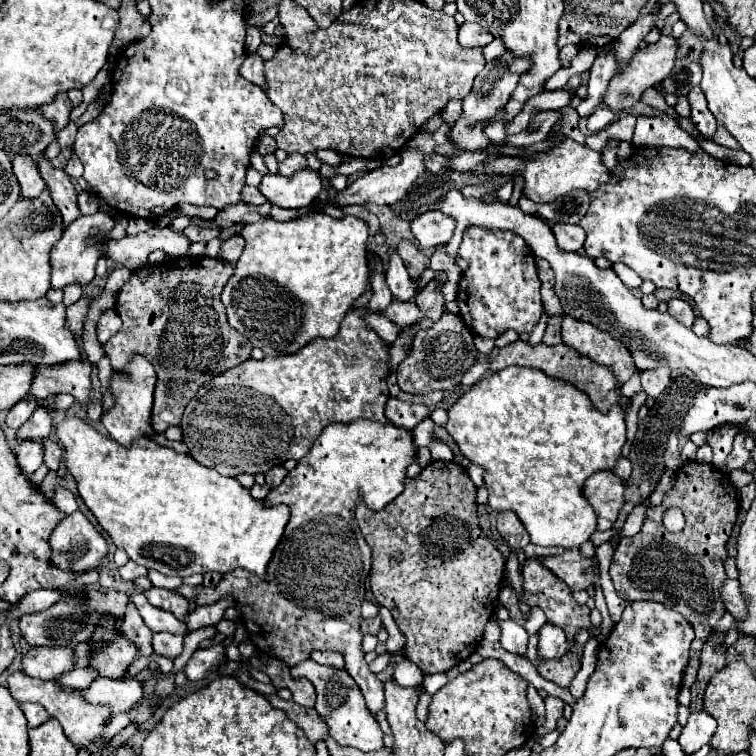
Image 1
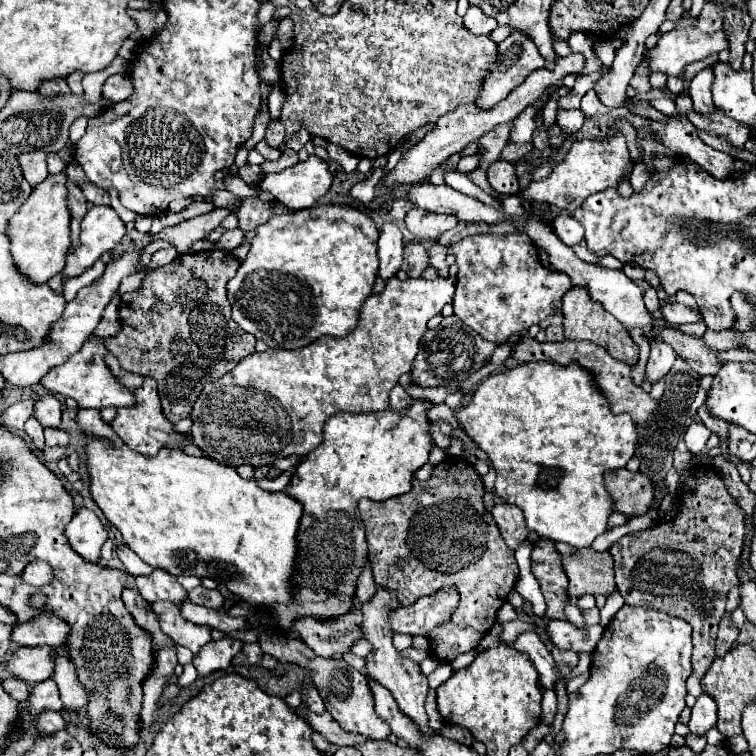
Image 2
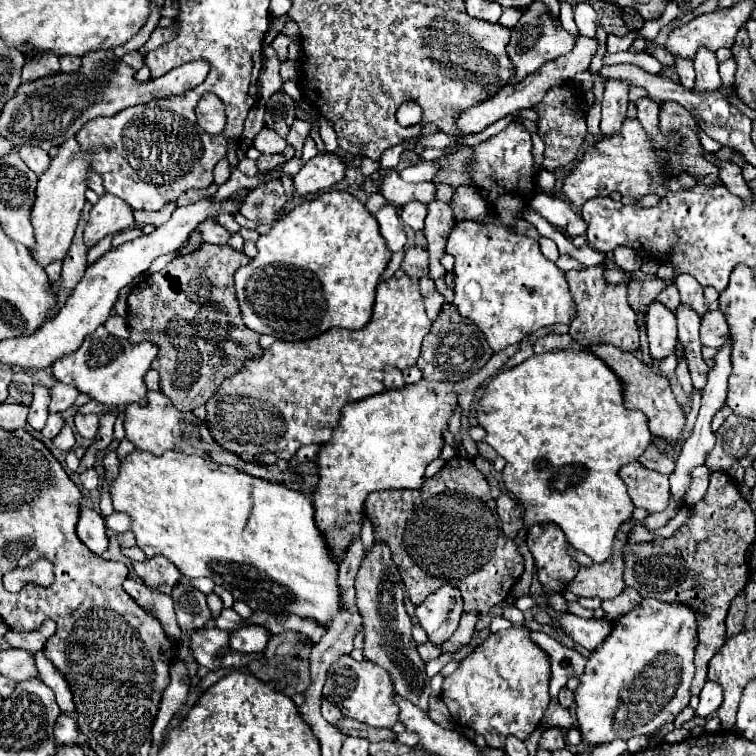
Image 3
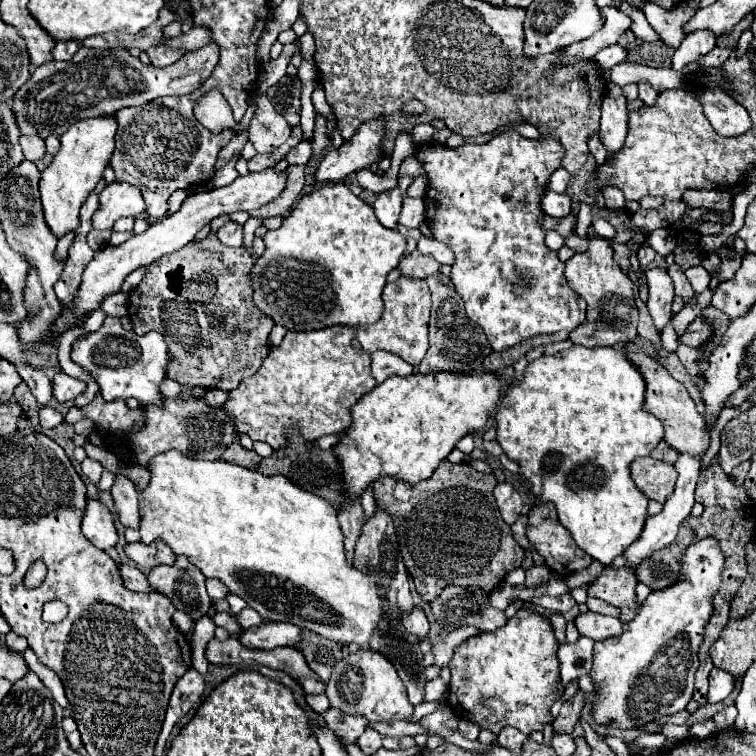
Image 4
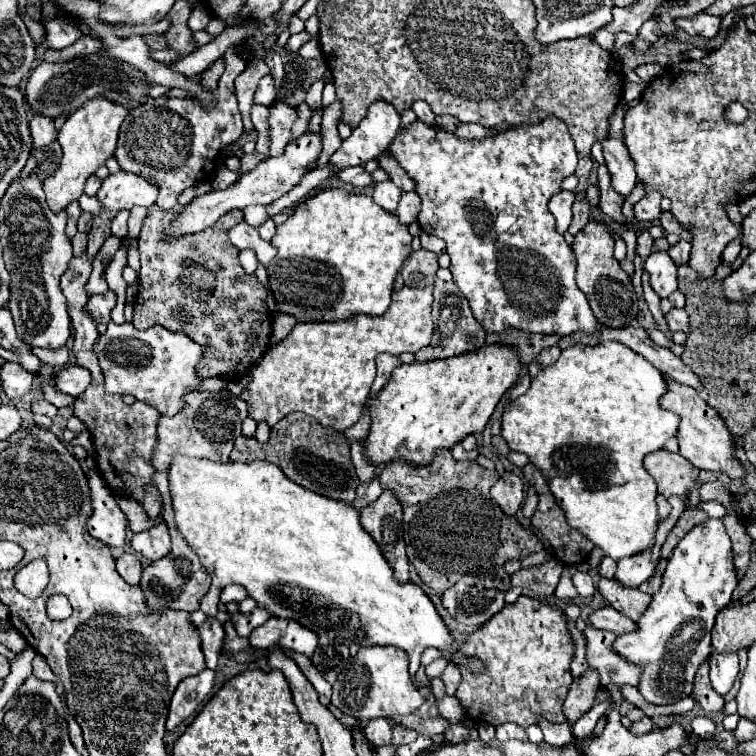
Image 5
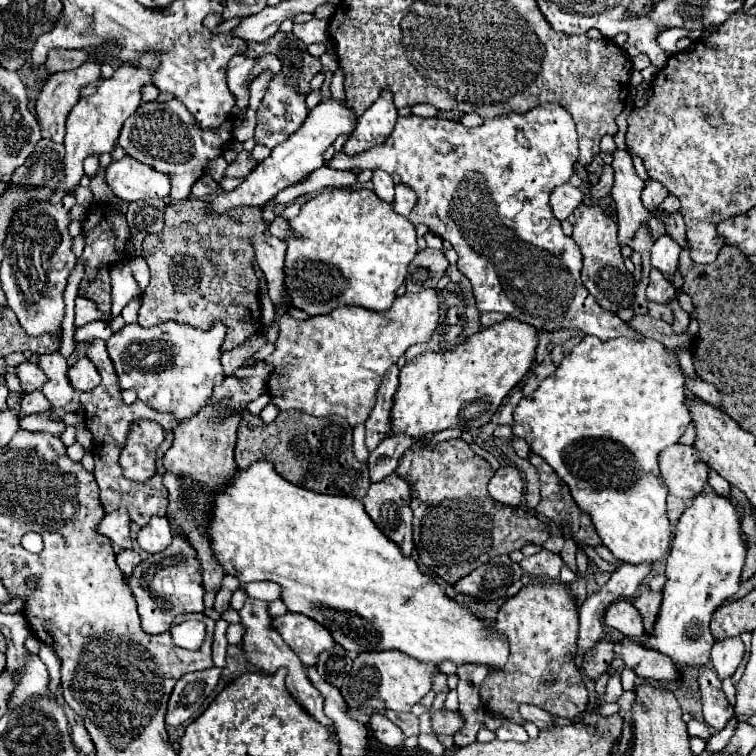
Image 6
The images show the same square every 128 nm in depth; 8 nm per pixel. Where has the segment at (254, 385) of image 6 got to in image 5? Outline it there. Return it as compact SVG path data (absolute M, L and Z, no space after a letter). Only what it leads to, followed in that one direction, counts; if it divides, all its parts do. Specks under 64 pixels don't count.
M228 390L218 392L190 392L184 396L186 406L176 416L160 416L156 436L158 444L152 452L154 470L168 472L174 454L184 454L188 458L206 458L214 462L228 462L234 440L240 436L242 420L248 416L248 404Z

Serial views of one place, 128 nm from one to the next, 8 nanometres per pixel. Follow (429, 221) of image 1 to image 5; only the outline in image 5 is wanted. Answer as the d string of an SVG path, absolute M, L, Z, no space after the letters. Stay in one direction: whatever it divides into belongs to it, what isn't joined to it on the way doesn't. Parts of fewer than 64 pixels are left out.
M404 192L396 210L396 216L402 224L414 224L418 220L420 212L420 196L416 192Z

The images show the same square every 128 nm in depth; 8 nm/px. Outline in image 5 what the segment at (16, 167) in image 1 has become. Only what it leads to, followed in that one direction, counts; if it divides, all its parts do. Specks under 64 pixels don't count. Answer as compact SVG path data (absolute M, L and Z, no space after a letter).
M40 114L32 116L30 132L32 132L32 152L50 144L58 134L56 128L54 128L54 120L50 120L46 116L40 116Z

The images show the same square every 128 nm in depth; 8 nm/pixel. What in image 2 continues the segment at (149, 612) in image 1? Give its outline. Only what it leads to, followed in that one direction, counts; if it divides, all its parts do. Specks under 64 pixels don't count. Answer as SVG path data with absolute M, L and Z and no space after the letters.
M152 602L150 604L152 612L156 612L158 620L160 620L160 628L166 636L170 636L176 644L190 648L194 654L200 652L200 648L210 642L210 628L192 624L188 620L184 620L178 612L178 606L172 602Z

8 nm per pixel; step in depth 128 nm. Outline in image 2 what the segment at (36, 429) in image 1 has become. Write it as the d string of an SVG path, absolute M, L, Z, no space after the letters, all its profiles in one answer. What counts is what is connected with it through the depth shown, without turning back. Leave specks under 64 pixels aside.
M52 394L38 398L38 402L34 404L34 418L42 424L42 428L58 428L60 412L62 412L62 402Z

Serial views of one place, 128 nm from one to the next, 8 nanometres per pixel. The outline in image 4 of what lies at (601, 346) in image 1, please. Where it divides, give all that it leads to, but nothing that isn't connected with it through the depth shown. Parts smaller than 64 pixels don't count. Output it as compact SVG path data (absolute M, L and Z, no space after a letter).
M588 238L588 240L590 240L588 252L574 254L566 262L566 270L564 270L564 278L568 280L570 288L576 294L580 294L588 304L586 322L570 332L570 340L586 348L618 346L618 344L624 346L638 336L636 334L638 308L634 304L632 282L622 272L622 268L614 262L610 240L604 238Z

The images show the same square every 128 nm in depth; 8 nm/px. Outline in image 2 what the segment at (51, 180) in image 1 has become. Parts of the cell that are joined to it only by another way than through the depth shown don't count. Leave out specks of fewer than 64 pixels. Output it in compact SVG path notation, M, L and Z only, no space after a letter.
M68 180L68 210L72 212L70 238L72 238L72 246L76 248L78 234L80 234L80 222L82 222L82 216L86 214L86 198L84 198L82 190L72 180Z

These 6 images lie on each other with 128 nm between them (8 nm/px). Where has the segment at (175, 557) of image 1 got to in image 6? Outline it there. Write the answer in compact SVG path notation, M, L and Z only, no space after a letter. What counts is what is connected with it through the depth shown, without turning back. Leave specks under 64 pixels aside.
M256 462L250 468L244 470L236 470L236 476L232 476L232 480L226 484L226 488L220 488L220 492L216 492L214 500L212 500L212 522L208 524L206 536L212 540L212 556L216 556L218 564L224 566L226 574L236 576L240 582L256 582L256 580L270 580L276 582L282 588L280 600L286 604L300 604L300 602L292 602L302 598L302 614L316 620L318 624L322 624L324 628L328 628L328 632L332 632L332 638L344 648L344 650L354 650L354 652L368 652L368 650L400 650L406 652L408 656L422 660L422 662L444 662L450 660L456 666L458 664L486 664L486 666L504 666L506 658L508 658L508 640L504 636L500 636L498 632L494 632L484 620L472 616L472 612L468 612L462 604L446 598L446 594L442 592L442 588L426 574L422 574L418 570L418 564L412 558L406 558L402 554L400 548L396 548L394 542L390 542L378 528L376 524L372 524L372 520L368 518L368 514L364 512L364 506L360 500L348 498L348 496L328 496L328 494L316 494L312 490L300 488L288 480L284 480L282 476L276 474L274 464L268 462Z

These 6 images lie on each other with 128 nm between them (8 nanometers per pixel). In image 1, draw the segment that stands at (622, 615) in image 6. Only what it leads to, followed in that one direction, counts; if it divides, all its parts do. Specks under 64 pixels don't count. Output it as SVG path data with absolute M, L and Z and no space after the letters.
M544 624L538 632L538 656L542 660L562 658L568 652L566 634L552 624Z

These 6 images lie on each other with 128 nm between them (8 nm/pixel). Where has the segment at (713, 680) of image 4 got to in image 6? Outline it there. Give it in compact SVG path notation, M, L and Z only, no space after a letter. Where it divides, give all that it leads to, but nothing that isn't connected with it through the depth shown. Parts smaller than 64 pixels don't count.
M726 638L726 640L716 642L712 648L710 660L714 664L718 678L720 680L730 678L736 672L736 668L740 666L742 656L744 656L744 644L740 638Z

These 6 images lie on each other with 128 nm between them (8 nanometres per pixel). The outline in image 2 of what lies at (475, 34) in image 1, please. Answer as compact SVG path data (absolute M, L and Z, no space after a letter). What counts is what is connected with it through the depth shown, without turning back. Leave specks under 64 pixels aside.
M468 8L466 16L464 16L464 26L476 34L476 36L482 36L482 34L490 34L498 24L492 16L486 16L480 8Z

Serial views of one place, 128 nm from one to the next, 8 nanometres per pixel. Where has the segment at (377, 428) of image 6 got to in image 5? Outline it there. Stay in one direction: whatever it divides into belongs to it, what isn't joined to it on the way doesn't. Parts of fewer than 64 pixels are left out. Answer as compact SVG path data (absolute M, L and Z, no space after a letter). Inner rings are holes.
M380 354L380 356L376 358L376 368L378 368L378 372L376 372L376 380L374 380L374 384L372 384L370 396L376 396L376 392L380 392L380 390L384 388L384 384L388 382L388 376L390 376L392 370L394 370L396 366L400 366L400 364L402 364L400 358L398 358L398 356L392 356L392 354ZM364 412L362 418L360 418L352 428L348 428L348 430L342 432L344 438L346 438L346 440L364 440L366 434L368 434L368 422L370 422L368 412Z

